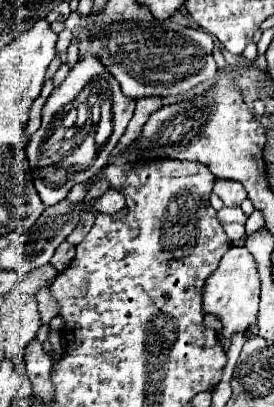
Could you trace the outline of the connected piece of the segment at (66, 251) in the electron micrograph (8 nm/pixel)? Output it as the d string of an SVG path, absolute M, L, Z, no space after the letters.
M67 241L62 242L56 249L50 263L58 270L64 271L75 256L75 247Z

